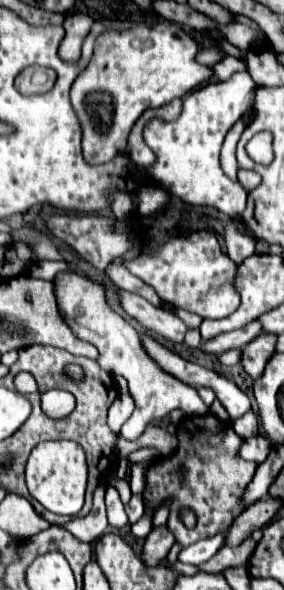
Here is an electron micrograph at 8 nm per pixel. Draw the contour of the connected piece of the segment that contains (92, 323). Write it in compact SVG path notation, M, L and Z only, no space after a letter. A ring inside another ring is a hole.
M63 271L57 273L57 277L53 279L53 287L55 287L59 311L65 323L71 327L71 331L75 331L79 339L99 349L99 365L107 373L111 376L125 377L129 383L129 391L135 399L137 409L121 427L121 437L135 441L145 431L147 423L167 417L173 409L181 409L187 415L209 413L209 407L203 403L195 387L175 379L173 375L167 375L167 371L159 371L159 365L147 355L147 351L143 351L139 331L107 305L103 285L93 283L91 279L77 275L75 271Z

